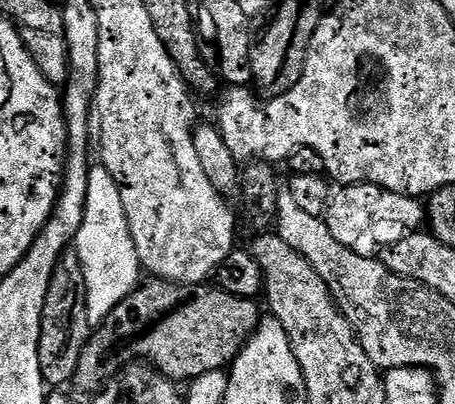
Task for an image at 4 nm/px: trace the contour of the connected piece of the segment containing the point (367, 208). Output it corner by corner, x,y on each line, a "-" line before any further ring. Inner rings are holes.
352,184
339,186
331,194
324,218
332,237
336,237
336,241
340,241
344,249
373,256
379,249
391,247
408,233
417,232
421,223
423,226
428,211
420,204
422,203
417,198
385,191
376,184

